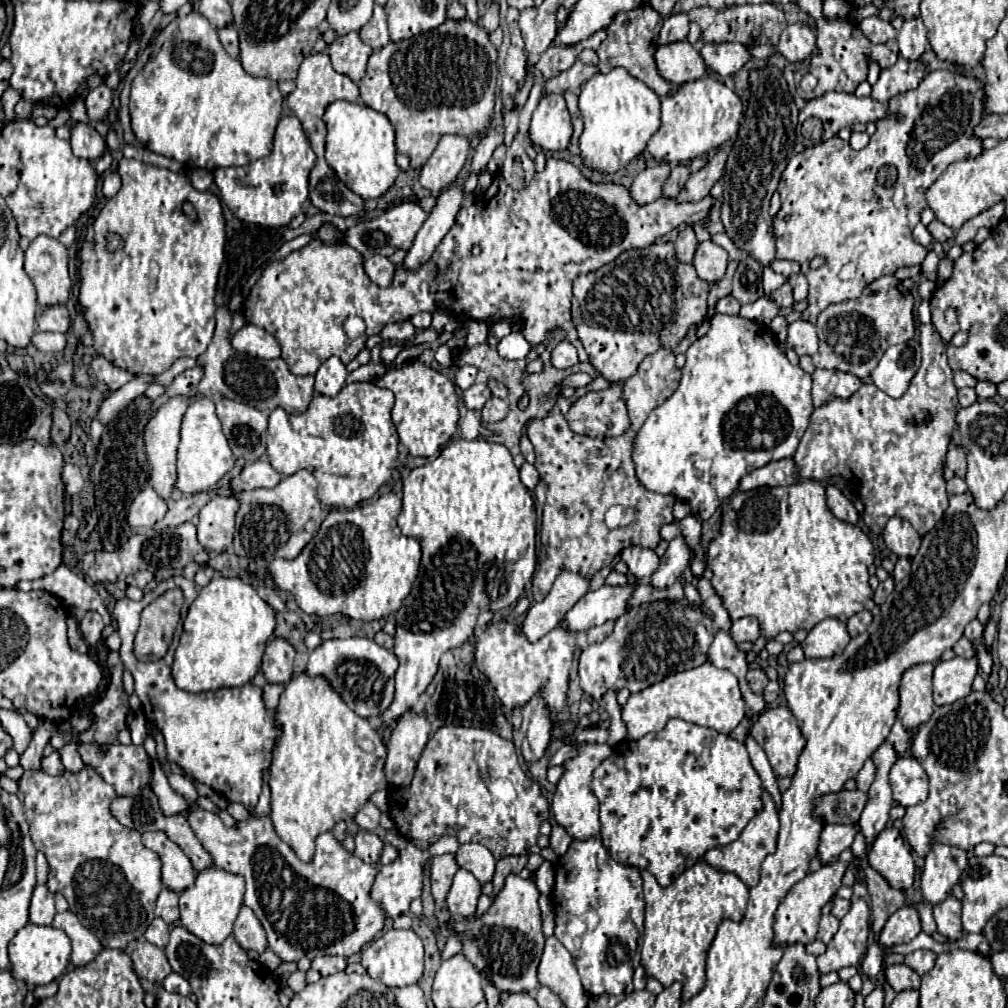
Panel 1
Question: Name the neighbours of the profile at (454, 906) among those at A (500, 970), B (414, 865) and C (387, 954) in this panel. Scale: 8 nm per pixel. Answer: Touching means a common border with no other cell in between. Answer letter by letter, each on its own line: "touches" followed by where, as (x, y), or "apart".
A: touches (462, 916)
B: apart
C: apart

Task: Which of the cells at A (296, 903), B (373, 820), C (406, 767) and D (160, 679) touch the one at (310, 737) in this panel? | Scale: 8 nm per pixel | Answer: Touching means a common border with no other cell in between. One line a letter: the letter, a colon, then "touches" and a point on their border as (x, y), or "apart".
A: touches (291, 847)
B: touches (360, 809)
C: touches (384, 763)
D: touches (277, 738)

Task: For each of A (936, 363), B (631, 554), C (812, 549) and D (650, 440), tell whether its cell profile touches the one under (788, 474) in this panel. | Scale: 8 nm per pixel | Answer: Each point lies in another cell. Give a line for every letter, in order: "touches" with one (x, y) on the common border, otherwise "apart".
A: touches (797, 468)
B: apart
C: touches (768, 486)
D: touches (760, 467)

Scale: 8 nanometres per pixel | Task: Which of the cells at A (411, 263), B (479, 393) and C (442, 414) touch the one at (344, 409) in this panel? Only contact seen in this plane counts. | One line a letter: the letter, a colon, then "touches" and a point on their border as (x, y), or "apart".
A: apart
B: apart
C: touches (391, 410)

